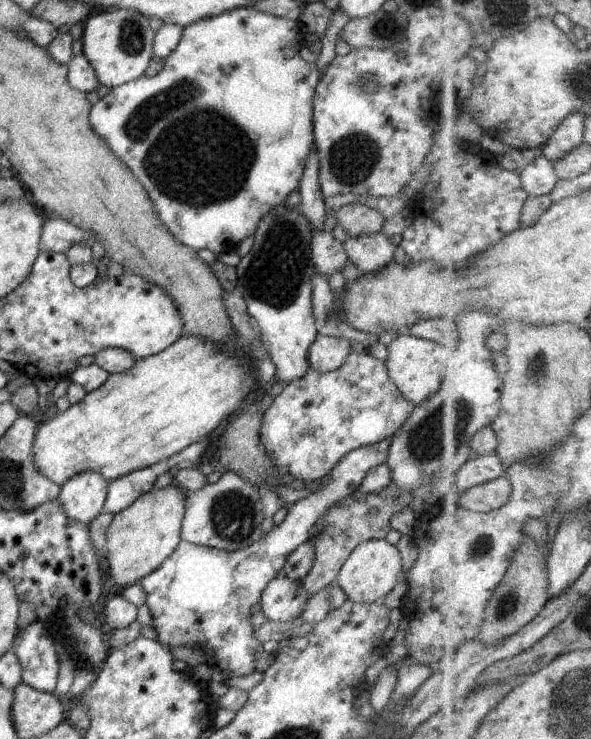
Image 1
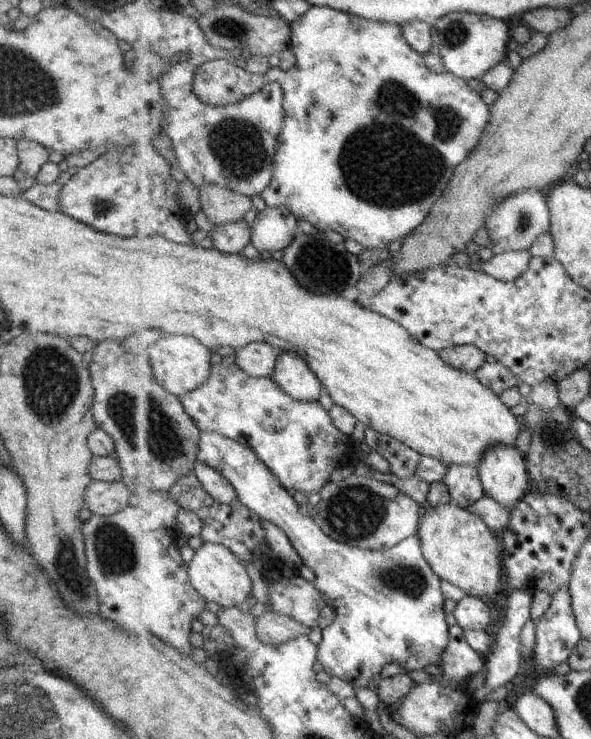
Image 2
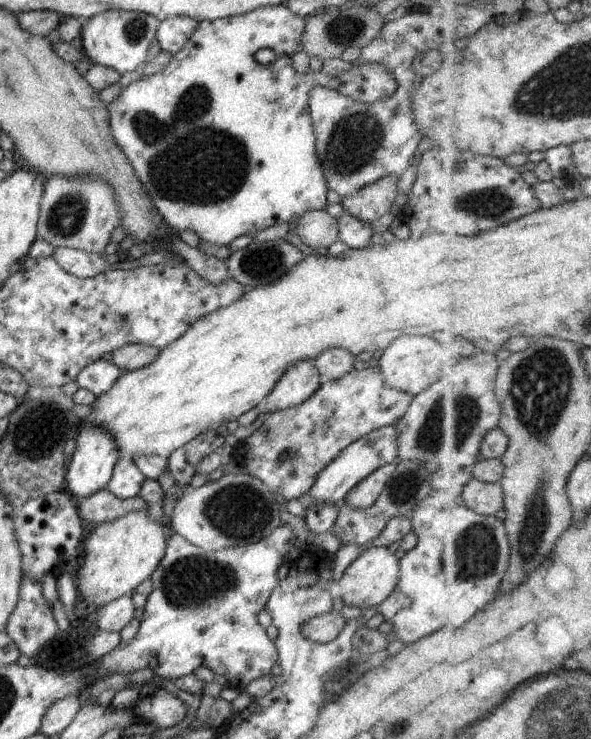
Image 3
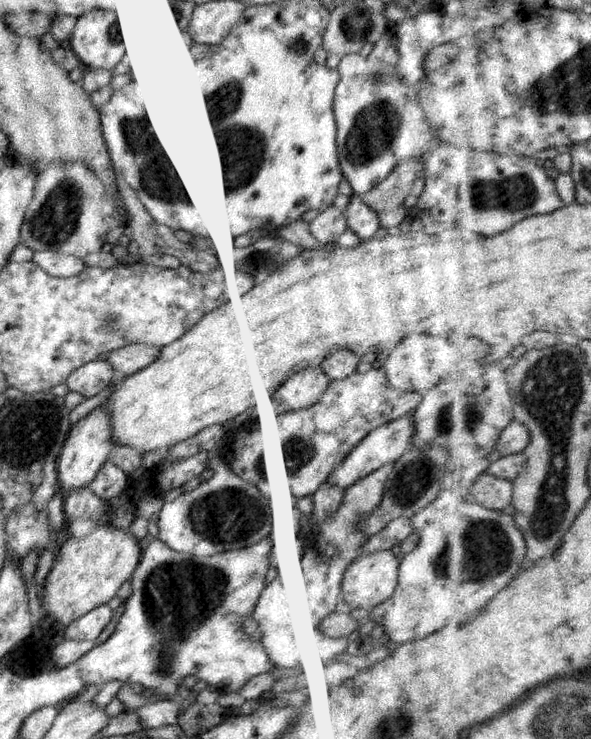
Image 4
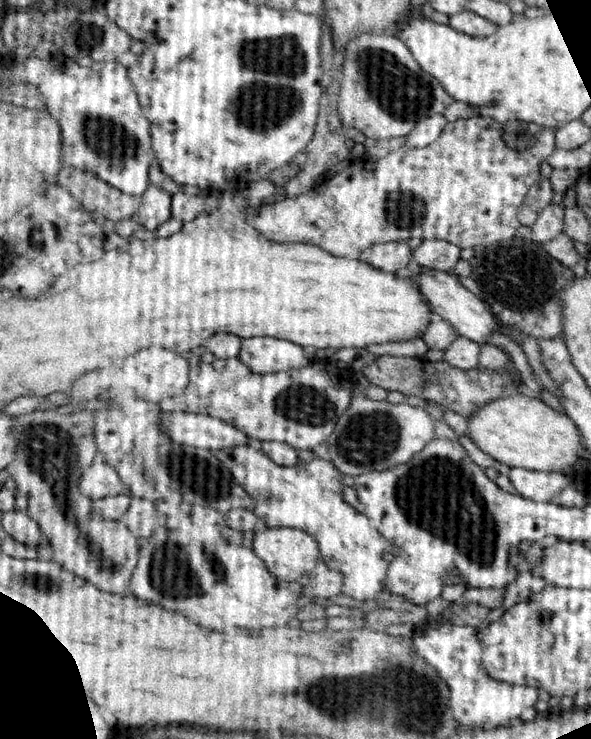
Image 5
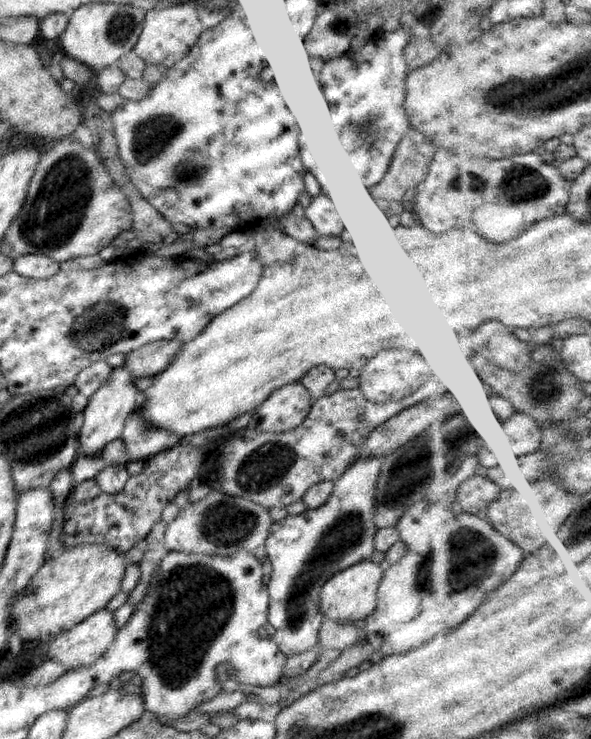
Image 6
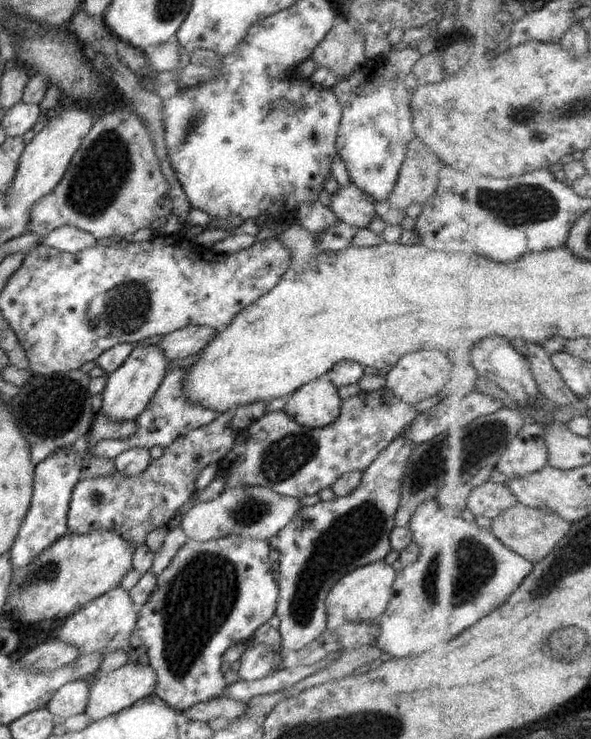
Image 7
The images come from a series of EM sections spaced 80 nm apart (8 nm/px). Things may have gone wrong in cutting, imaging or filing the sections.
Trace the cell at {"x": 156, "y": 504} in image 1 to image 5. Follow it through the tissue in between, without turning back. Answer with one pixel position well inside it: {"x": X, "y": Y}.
{"x": 521, "y": 430}

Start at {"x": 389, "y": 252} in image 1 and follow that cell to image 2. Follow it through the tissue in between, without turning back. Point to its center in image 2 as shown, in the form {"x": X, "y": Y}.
{"x": 233, "y": 238}

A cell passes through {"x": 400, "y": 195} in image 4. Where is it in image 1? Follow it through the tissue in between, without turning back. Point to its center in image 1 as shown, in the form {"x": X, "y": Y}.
{"x": 356, "y": 219}

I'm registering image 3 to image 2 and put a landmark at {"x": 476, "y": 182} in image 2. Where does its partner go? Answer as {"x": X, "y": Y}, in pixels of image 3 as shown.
{"x": 114, "y": 182}

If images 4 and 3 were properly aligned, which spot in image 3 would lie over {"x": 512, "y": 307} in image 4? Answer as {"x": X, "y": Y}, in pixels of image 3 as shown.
{"x": 502, "y": 310}

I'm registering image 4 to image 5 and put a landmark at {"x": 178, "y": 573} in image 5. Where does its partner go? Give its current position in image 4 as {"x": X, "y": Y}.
{"x": 479, "y": 555}

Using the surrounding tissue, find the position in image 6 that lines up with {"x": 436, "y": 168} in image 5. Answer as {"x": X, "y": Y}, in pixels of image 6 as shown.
{"x": 51, "y": 305}

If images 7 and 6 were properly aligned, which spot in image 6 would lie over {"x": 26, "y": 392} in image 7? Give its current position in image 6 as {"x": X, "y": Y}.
{"x": 9, "y": 414}

